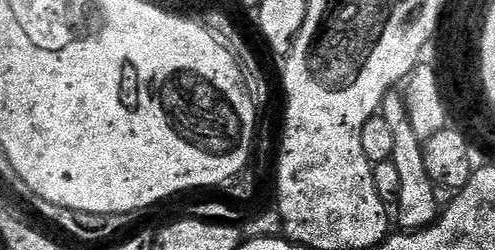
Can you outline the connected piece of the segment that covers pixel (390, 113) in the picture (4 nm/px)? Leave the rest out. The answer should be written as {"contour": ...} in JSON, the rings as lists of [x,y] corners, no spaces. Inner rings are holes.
{"contour":[[[389,90],[378,114],[386,118],[391,132],[394,133],[394,154],[391,160],[394,166],[398,166],[398,183],[401,185],[398,189],[398,202],[395,205],[399,227],[404,230],[428,228],[440,215],[442,203],[440,204],[439,198],[436,197],[437,184],[432,181],[430,174],[426,174],[424,145],[418,138],[418,134],[414,134],[414,126],[410,126],[408,107],[403,95],[399,91]]]}

